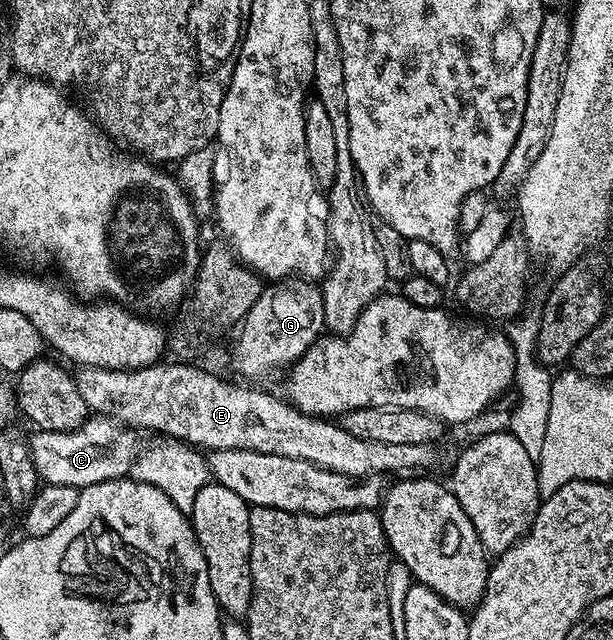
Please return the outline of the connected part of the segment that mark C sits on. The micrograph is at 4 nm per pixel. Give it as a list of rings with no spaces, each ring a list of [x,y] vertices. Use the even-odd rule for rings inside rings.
[[[98,415],[88,416],[81,427],[69,431],[39,429],[29,437],[33,467],[39,472],[40,482],[78,490],[93,483],[117,481],[128,476],[135,464],[137,448],[134,436],[136,434],[128,426]]]

